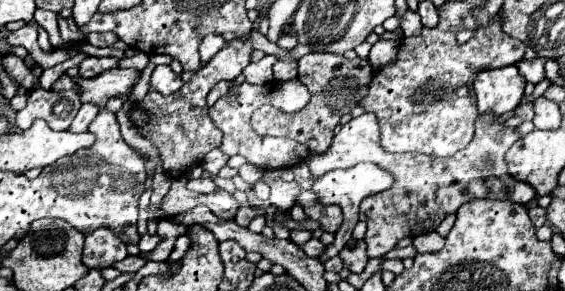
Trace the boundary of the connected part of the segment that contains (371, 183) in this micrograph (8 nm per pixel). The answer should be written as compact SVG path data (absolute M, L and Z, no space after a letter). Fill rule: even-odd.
M366 162L366 164L358 164L354 168L348 168L348 170L332 170L328 174L324 174L322 178L318 178L318 182L312 186L312 190L320 196L320 202L322 204L338 204L344 212L344 222L340 226L340 230L335 234L335 240L332 244L326 246L324 254L318 258L322 263L326 262L330 258L337 256L342 248L352 238L352 230L358 222L358 214L360 214L360 202L374 194L374 192L382 192L382 190L388 190L392 188L394 184L394 176L390 172L386 172L384 168L380 168L378 164L372 164L372 162Z

